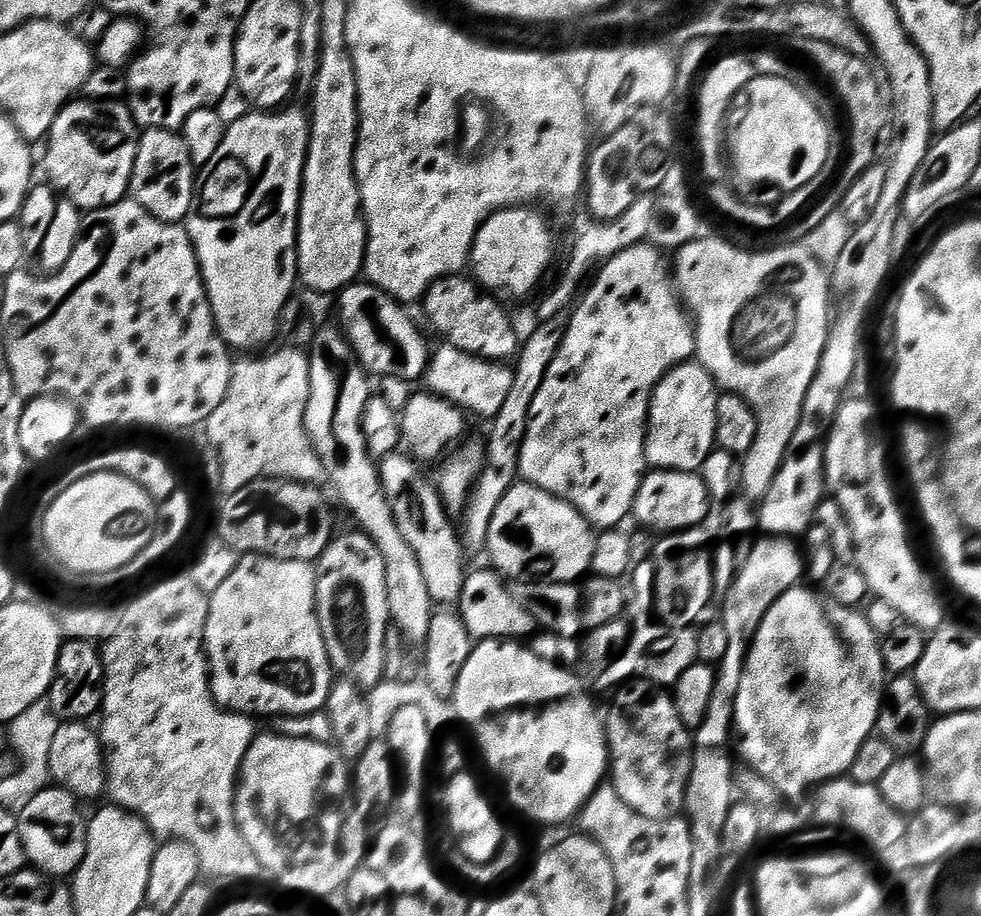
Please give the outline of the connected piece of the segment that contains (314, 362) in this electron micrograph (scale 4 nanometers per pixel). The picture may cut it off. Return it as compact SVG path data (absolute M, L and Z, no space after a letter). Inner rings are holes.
M336 326L324 328L313 335L308 361L310 362L310 394L304 415L308 437L322 462L325 477L329 481L332 479L341 502L348 507L349 514L360 523L357 524L359 531L370 537L374 546L378 546L378 554L382 554L382 566L386 566L386 598L391 623L409 645L422 646L426 642L426 634L430 634L434 605L430 598L430 590L426 590L422 566L418 566L418 558L414 558L414 550L410 550L410 542L402 538L402 530L398 530L398 522L394 522L390 502L386 502L377 461L368 454L368 443L364 437L364 411L370 395L369 373L365 372L364 365L356 357L348 337Z

